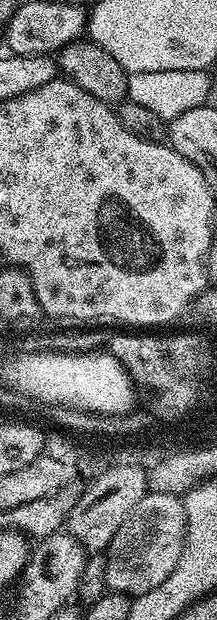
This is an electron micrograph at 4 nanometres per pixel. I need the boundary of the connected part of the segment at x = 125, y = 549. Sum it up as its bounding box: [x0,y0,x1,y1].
[105,491,185,596]

